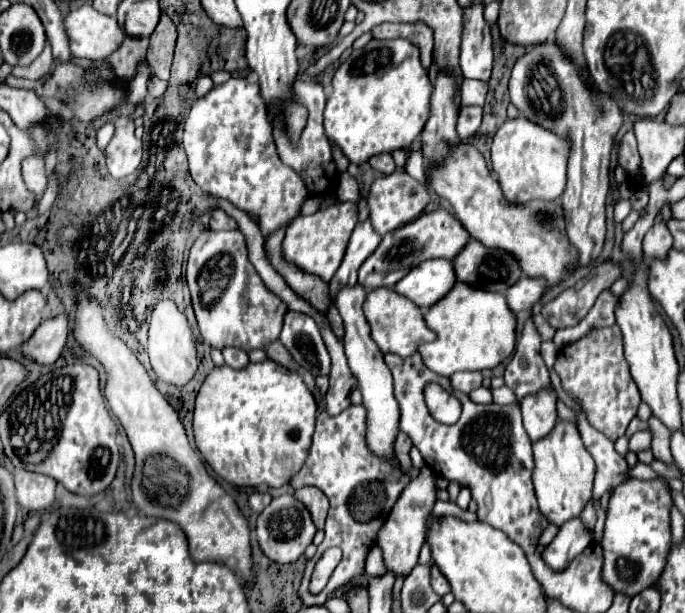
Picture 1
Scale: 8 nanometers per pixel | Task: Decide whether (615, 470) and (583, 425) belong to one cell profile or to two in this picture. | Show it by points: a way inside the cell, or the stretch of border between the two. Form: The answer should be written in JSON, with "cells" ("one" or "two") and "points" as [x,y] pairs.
{"cells":"one","points":[[609,452]]}

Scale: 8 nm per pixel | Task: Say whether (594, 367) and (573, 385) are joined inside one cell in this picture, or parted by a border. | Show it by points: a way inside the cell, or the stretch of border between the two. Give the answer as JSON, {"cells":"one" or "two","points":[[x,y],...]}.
{"cells":"one","points":[[583,374]]}

